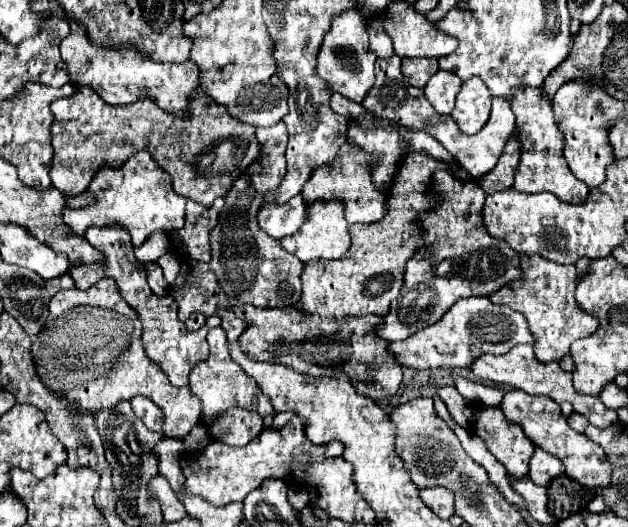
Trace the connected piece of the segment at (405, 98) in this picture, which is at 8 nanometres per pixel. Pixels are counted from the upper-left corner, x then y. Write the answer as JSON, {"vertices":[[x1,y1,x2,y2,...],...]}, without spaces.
{"vertices":[[392,56,388,60,382,60,382,58,376,60,376,82,374,82,372,90,368,92,368,96,364,98,362,106,364,106,366,112,370,112,370,114,374,114,378,118,390,120,390,122,394,122,398,126,404,126,408,130,422,130,422,132,430,134,474,178,480,178,480,176,488,174,496,166,496,162,498,162,498,158,502,154,502,148,504,148,508,136,514,130,514,112,510,110,508,102,502,100,502,98,494,98,492,116,490,116,488,124,474,136,462,134,458,130,456,122,450,116,442,116,430,106,430,102,426,100,426,96,424,96,424,92,420,88,414,88,414,86,408,84,408,80,404,80,404,76,400,74,400,56]]}

